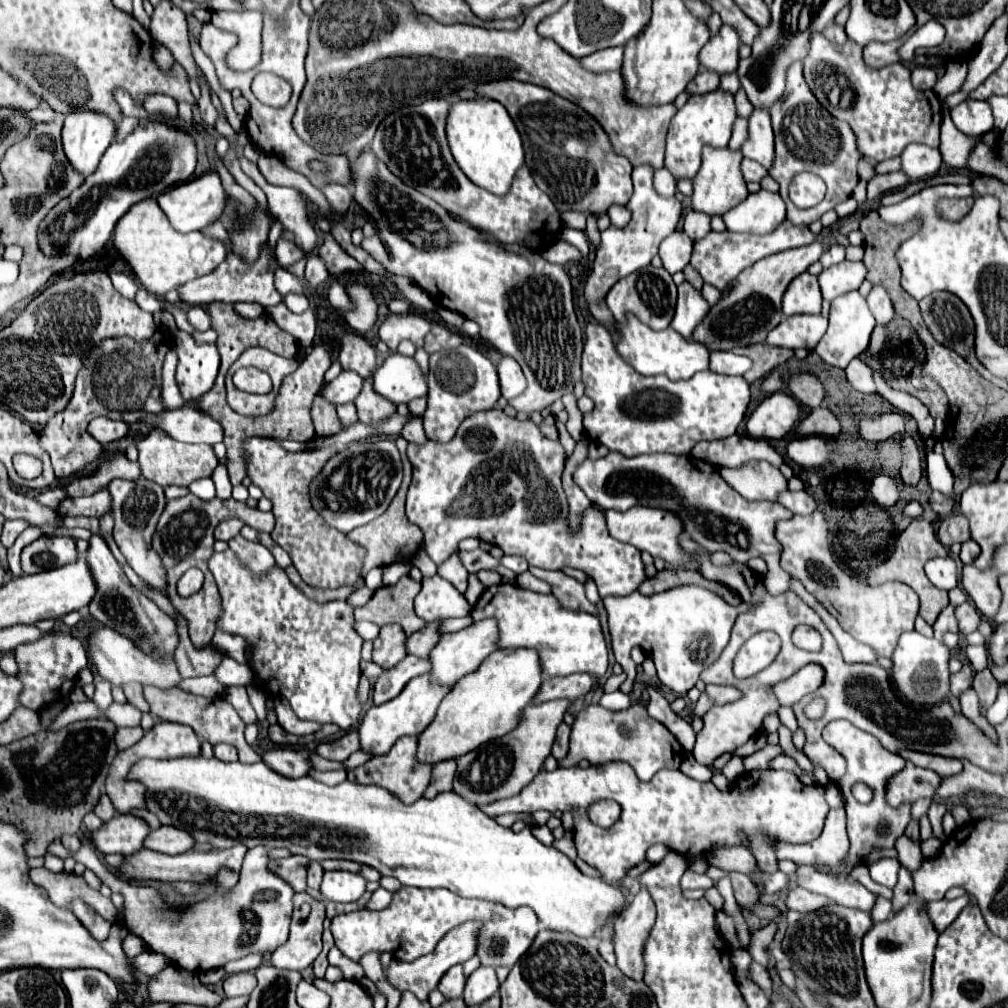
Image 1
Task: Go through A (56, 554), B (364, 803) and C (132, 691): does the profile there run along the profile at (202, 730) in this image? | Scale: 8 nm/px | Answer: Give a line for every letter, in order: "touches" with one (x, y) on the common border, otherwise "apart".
A: apart
B: touches (249, 763)
C: touches (146, 699)

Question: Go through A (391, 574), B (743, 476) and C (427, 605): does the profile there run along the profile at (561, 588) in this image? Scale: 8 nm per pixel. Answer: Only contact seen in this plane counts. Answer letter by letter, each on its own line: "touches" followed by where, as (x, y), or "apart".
A: apart
B: apart
C: apart

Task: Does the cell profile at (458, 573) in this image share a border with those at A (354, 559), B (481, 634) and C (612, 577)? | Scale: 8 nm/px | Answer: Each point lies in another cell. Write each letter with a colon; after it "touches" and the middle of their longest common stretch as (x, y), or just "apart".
A: apart
B: apart
C: touches (447, 558)

